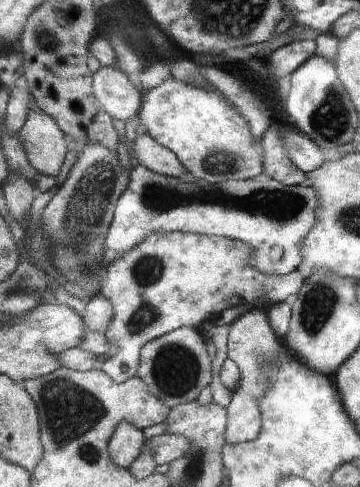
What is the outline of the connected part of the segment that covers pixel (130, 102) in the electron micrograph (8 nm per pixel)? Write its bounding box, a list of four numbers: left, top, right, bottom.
[94,64,143,119]

